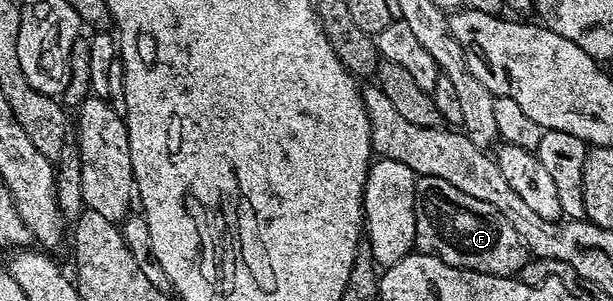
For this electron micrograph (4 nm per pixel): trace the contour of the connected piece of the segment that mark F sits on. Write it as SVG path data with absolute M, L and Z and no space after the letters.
M434 176L417 177L415 248L456 268L492 276L516 277L531 258L515 226L511 226L491 202L479 202L479 198L471 198L471 194L455 190L451 182L443 182L443 178Z

